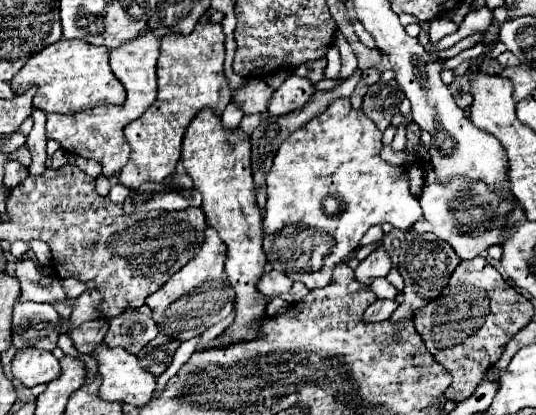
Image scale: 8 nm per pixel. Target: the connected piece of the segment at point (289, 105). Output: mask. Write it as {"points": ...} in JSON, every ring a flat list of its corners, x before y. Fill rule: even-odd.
{"points":[[290,75,270,97,268,101,268,115,286,115,304,107,312,99,314,85,308,79,300,79,298,75]]}

